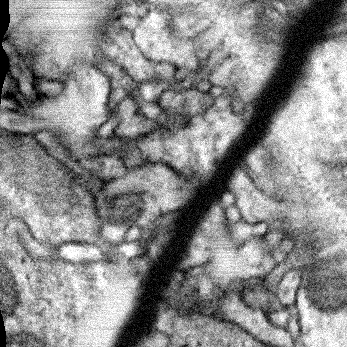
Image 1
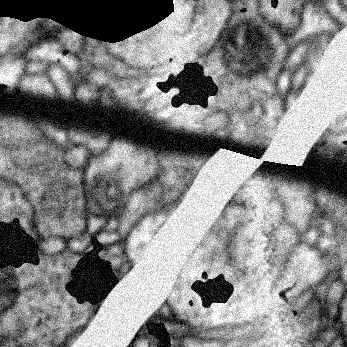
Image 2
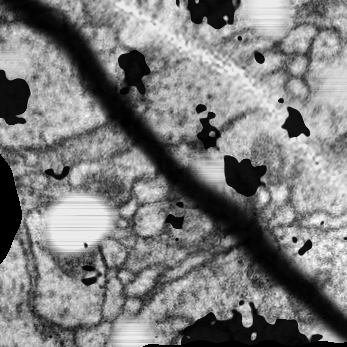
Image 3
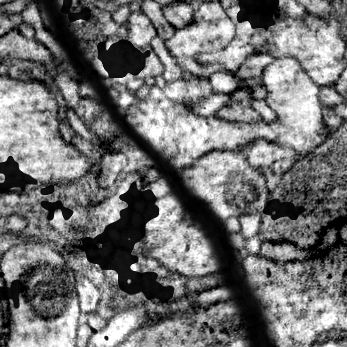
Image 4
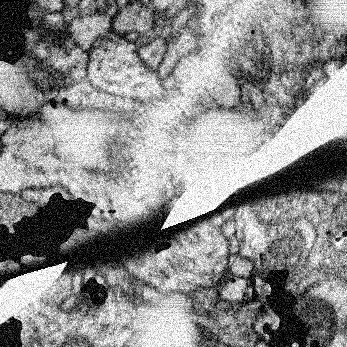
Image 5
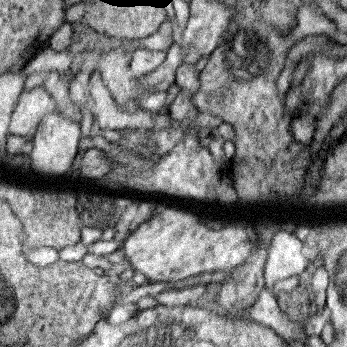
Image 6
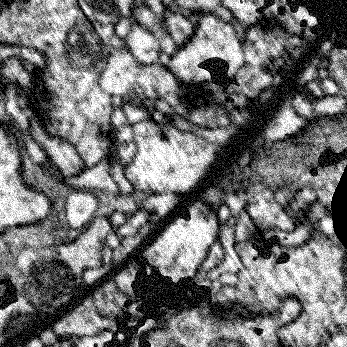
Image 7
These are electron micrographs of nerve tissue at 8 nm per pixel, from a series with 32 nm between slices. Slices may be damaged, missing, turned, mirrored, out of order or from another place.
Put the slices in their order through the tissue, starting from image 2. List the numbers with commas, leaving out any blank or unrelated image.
2, 6, 1, 4, 3, 7, 5

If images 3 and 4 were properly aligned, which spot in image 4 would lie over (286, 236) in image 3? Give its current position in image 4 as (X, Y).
(251, 266)

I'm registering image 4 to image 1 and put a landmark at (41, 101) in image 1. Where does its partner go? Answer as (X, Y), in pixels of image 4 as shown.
(333, 87)

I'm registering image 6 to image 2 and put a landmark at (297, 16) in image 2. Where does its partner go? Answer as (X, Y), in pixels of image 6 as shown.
(293, 17)

